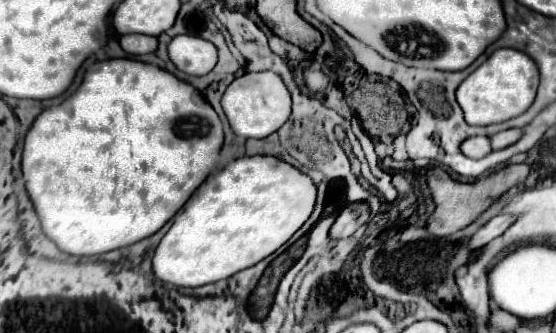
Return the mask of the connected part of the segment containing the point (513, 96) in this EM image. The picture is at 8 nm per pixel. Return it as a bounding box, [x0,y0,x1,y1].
[457,48,539,126]

